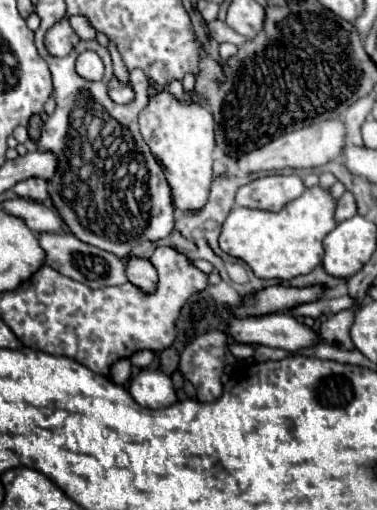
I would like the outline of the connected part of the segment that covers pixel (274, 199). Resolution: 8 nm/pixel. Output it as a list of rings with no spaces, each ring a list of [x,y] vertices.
[[[296,174],[264,176],[264,178],[256,178],[254,182],[242,186],[236,194],[236,204],[246,206],[246,208],[278,212],[288,202],[302,196],[304,190],[306,190],[306,186],[304,186],[302,178]]]

